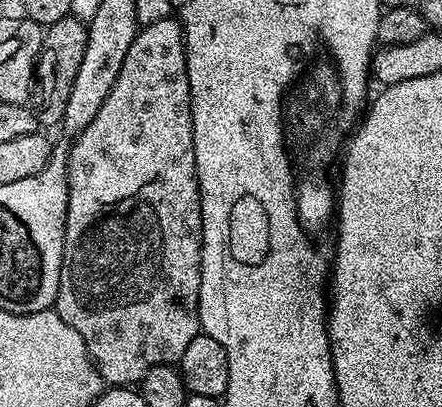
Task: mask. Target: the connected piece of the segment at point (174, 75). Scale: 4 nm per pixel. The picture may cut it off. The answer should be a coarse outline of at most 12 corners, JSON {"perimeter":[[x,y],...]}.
{"perimeter":[[145,25],[64,167],[53,307],[103,381],[200,334],[186,34]]}

